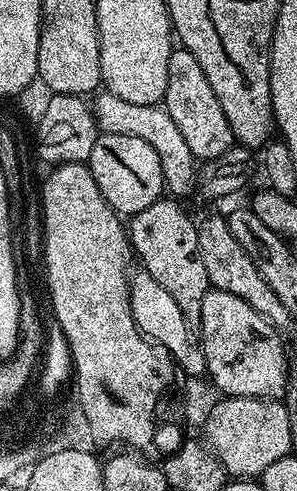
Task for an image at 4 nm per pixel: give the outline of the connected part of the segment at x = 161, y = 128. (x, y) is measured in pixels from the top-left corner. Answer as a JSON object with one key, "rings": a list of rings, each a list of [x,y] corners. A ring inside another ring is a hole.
{"rings":[[[99,92],[94,95],[93,109],[100,134],[137,136],[137,140],[145,140],[145,144],[149,144],[149,148],[157,152],[161,160],[163,185],[172,195],[180,196],[179,194],[187,194],[191,189],[196,189],[197,159],[193,152],[189,152],[189,144],[185,144],[177,124],[173,124],[173,116],[169,116],[169,112],[162,105],[129,104],[129,100],[121,100],[121,96]]]}

